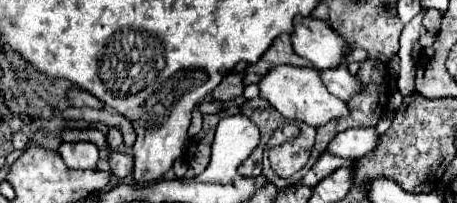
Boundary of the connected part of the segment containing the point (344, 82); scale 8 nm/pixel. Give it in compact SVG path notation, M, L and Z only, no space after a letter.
M339 67L335 71L319 71L319 75L321 75L321 81L325 83L325 87L329 89L329 93L343 101L361 89L357 77L351 75L347 71L347 67Z

